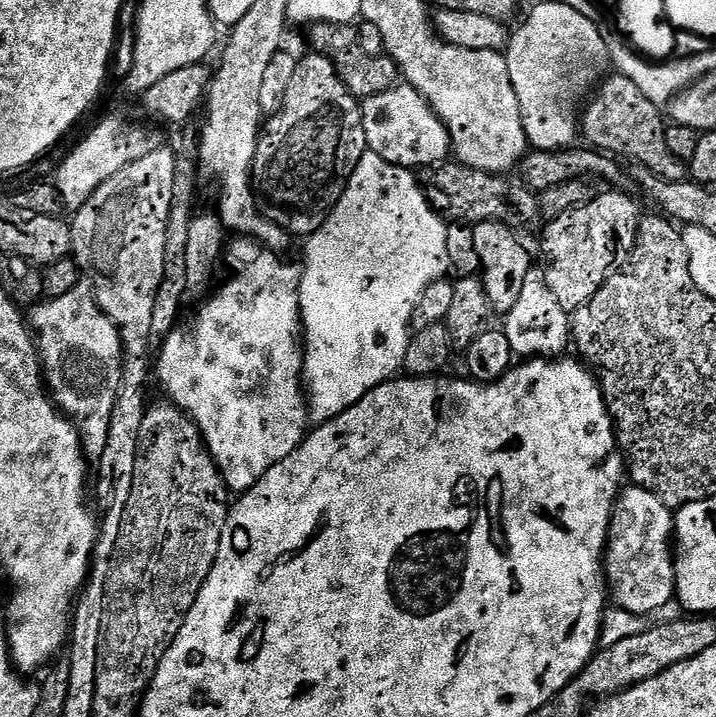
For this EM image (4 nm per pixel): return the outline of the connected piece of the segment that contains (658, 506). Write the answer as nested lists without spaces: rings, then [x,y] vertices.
[[[628,486],[616,497],[608,547],[604,549],[604,574],[610,600],[617,608],[639,618],[660,612],[676,594],[674,512],[650,490]]]

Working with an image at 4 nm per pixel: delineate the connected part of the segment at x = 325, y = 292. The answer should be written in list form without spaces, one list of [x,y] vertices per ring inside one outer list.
[[[371,150],[364,153],[328,221],[306,240],[308,249],[300,273],[300,316],[306,333],[304,383],[313,425],[341,416],[366,393],[403,369],[414,310],[428,287],[450,272],[446,250],[448,227],[428,203],[415,171],[386,162]]]

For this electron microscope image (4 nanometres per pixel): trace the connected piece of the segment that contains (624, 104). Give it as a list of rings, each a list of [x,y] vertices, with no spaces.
[[[609,75],[599,85],[598,91],[591,97],[590,103],[583,109],[583,139],[585,136],[589,140],[587,143],[593,149],[604,154],[611,154],[616,158],[625,156],[626,159],[633,160],[631,162],[633,165],[648,168],[663,180],[678,182],[685,179],[685,161],[675,157],[670,152],[670,147],[667,146],[666,121],[664,122],[659,110],[656,109],[659,108],[657,101],[646,98],[640,87],[629,76],[615,75]]]

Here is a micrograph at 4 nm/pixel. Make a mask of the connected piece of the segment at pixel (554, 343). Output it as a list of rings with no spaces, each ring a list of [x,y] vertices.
[[[533,266],[528,271],[526,282],[522,282],[522,294],[518,294],[518,302],[514,302],[503,320],[502,331],[517,357],[560,358],[570,348],[570,314],[558,306],[558,298],[554,298],[554,290],[550,290],[546,282],[543,267]]]

